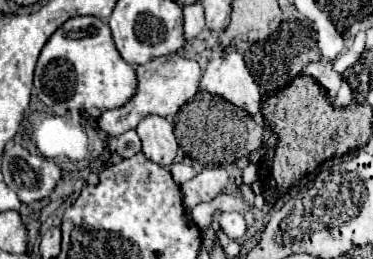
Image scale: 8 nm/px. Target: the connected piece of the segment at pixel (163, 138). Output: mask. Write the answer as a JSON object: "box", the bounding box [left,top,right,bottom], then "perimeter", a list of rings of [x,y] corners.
{"box":[137,114,179,166],"perimeter":[[[157,114],[145,116],[137,124],[137,134],[143,142],[143,154],[159,164],[159,166],[169,166],[175,160],[175,154],[179,150],[175,134],[173,134],[173,124]]]}

